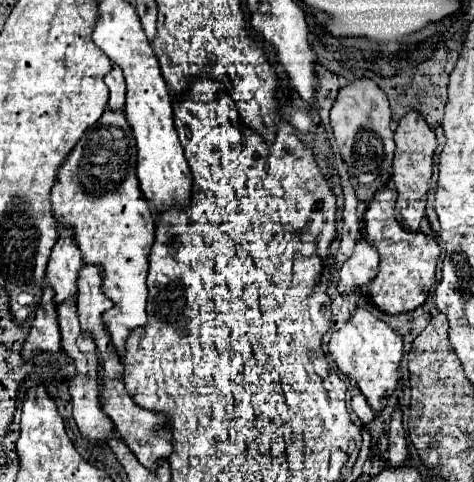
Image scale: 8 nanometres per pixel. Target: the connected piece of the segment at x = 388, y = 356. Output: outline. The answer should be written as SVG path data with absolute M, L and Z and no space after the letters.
M356 306L352 316L346 320L344 328L336 330L330 338L330 356L334 358L334 362L338 364L338 368L350 376L358 388L362 390L362 394L368 398L368 404L372 406L374 412L382 410L382 398L392 396L394 388L396 388L396 368L400 366L400 358L402 358L402 338L382 320L378 320L374 314L370 314L366 308Z

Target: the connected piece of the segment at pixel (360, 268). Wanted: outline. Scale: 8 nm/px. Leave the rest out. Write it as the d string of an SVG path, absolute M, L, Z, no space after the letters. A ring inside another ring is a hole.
M366 238L356 240L352 254L346 258L346 262L340 266L340 280L338 280L338 292L350 292L352 288L366 286L378 270L378 252L376 246L370 244Z

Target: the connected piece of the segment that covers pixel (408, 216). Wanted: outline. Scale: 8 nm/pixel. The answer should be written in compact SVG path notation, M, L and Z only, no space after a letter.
M408 112L400 122L398 122L398 128L394 132L394 142L398 144L396 146L396 152L394 152L394 162L392 162L392 180L396 184L396 190L398 190L398 200L400 206L396 206L396 210L400 210L400 214L396 214L398 218L404 218L404 226L412 226L412 232L416 230L416 226L420 226L420 214L426 212L426 196L428 196L428 190L430 190L430 178L432 178L432 156L434 156L434 150L436 150L436 136L434 132L430 130L428 122L424 120L424 116L420 112Z

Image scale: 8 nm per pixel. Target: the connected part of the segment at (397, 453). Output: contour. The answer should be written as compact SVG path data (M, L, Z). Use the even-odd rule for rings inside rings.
M396 406L394 414L392 414L388 452L390 452L390 458L388 458L390 466L404 464L408 450L406 450L406 438L404 438L404 428L402 428L402 408L400 406Z

